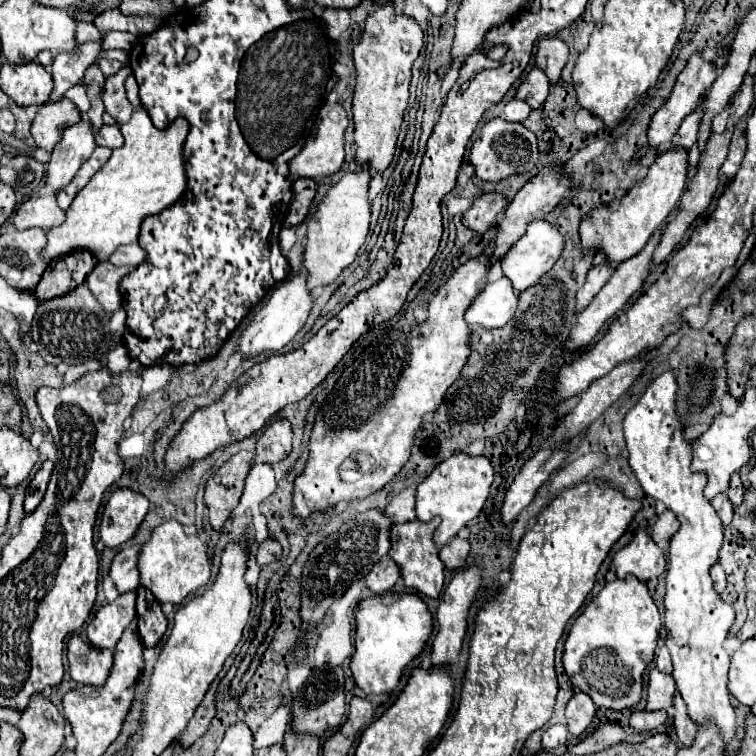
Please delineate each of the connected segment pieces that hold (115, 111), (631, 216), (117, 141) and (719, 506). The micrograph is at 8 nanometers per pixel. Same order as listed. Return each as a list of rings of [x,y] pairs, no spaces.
[[[122,65],[116,75],[106,79],[106,85],[104,85],[102,99],[104,99],[106,113],[110,113],[118,121],[118,125],[128,123],[130,115],[134,111],[130,101],[126,99],[126,93],[124,93],[124,81],[126,81],[128,75],[130,75],[130,67]]]
[[[666,149],[658,153],[648,173],[634,183],[634,187],[626,193],[616,211],[608,207],[598,207],[590,213],[590,217],[586,217],[580,223],[582,247],[602,249],[612,265],[630,259],[646,245],[652,233],[668,221],[672,209],[676,209],[686,189],[686,181],[688,181],[688,149]]]
[[[102,125],[102,129],[96,131],[96,145],[116,149],[122,145],[122,133],[118,125]]]
[[[718,493],[710,503],[712,503],[712,507],[718,511],[718,515],[720,515],[720,519],[722,519],[722,525],[730,525],[732,513],[734,513],[734,505],[728,501],[726,493]]]

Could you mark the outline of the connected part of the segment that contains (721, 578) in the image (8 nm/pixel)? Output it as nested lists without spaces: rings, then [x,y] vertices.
[[[714,565],[714,567],[710,569],[710,577],[712,577],[712,581],[714,581],[714,589],[720,593],[720,591],[726,587],[726,573],[724,573],[724,569],[722,569],[720,565]]]

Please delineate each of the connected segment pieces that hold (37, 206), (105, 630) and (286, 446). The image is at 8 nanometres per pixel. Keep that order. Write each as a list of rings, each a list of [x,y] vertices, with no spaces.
[[[30,197],[14,213],[14,225],[20,231],[30,227],[50,229],[60,225],[62,221],[64,221],[64,211],[50,197]]]
[[[136,591],[120,595],[116,601],[104,605],[92,623],[86,627],[86,637],[92,645],[114,649],[124,629],[136,617]]]
[[[274,419],[256,443],[256,463],[278,463],[292,449],[292,429],[286,419]]]

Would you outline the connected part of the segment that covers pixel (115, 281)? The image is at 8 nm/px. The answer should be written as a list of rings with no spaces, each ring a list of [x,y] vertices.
[[[98,263],[96,269],[86,277],[86,285],[90,287],[100,307],[106,309],[106,313],[114,313],[122,307],[120,281],[128,273],[130,273],[128,267],[116,267],[112,263]]]

